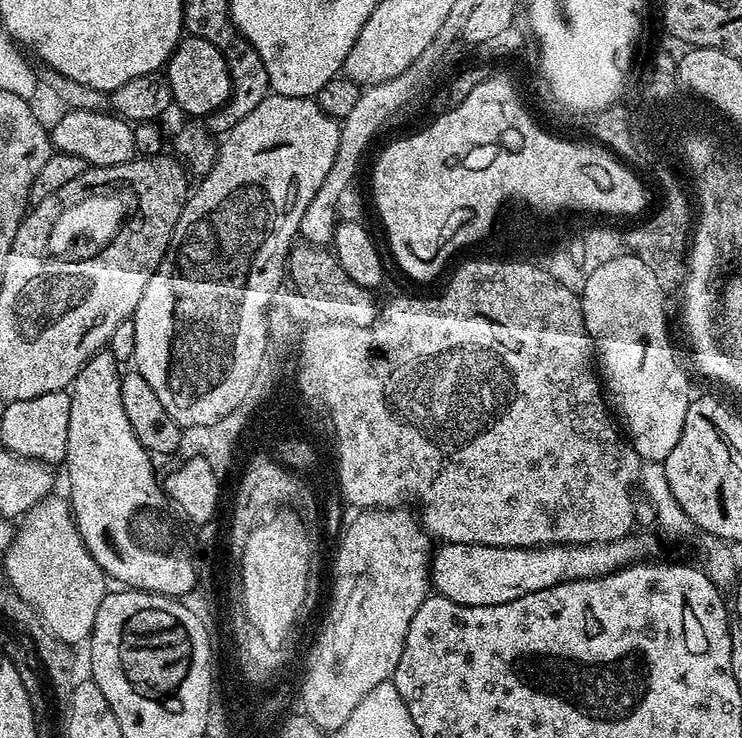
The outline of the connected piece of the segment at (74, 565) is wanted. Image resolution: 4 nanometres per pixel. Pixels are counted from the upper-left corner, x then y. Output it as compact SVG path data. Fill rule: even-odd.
M53 494L40 500L21 517L22 524L20 526L19 523L13 535L12 545L2 554L2 560L4 560L2 570L8 581L12 583L12 589L40 617L43 627L49 628L62 642L79 646L91 637L94 618L98 614L98 606L102 606L102 598L106 591L106 577L81 541L80 532L77 530L75 517L71 511L71 503L65 497L62 499L58 496Z

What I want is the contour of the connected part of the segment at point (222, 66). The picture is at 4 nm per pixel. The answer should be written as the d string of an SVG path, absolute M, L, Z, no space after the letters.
M185 35L176 45L166 65L166 75L175 107L189 112L192 118L211 116L228 101L232 93L226 58L217 48L210 46L210 42L197 36Z

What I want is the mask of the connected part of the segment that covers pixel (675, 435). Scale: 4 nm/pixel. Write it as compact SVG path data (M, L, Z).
M631 254L618 255L600 265L590 274L579 293L584 325L598 357L598 375L603 391L610 397L611 407L620 411L623 431L644 462L662 462L670 450L678 446L686 422L686 410L694 399L688 372L680 365L676 348L668 337L668 308L664 305L664 295L666 289L658 282L654 270L642 258Z

